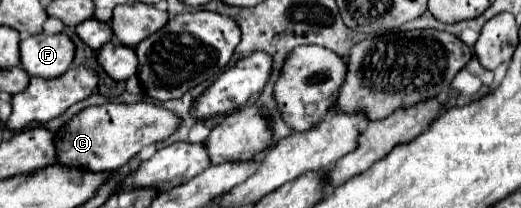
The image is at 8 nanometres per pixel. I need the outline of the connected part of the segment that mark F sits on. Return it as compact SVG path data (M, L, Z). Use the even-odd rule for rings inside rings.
M32 34L20 42L22 68L30 76L56 78L64 74L76 54L76 46L66 34Z

